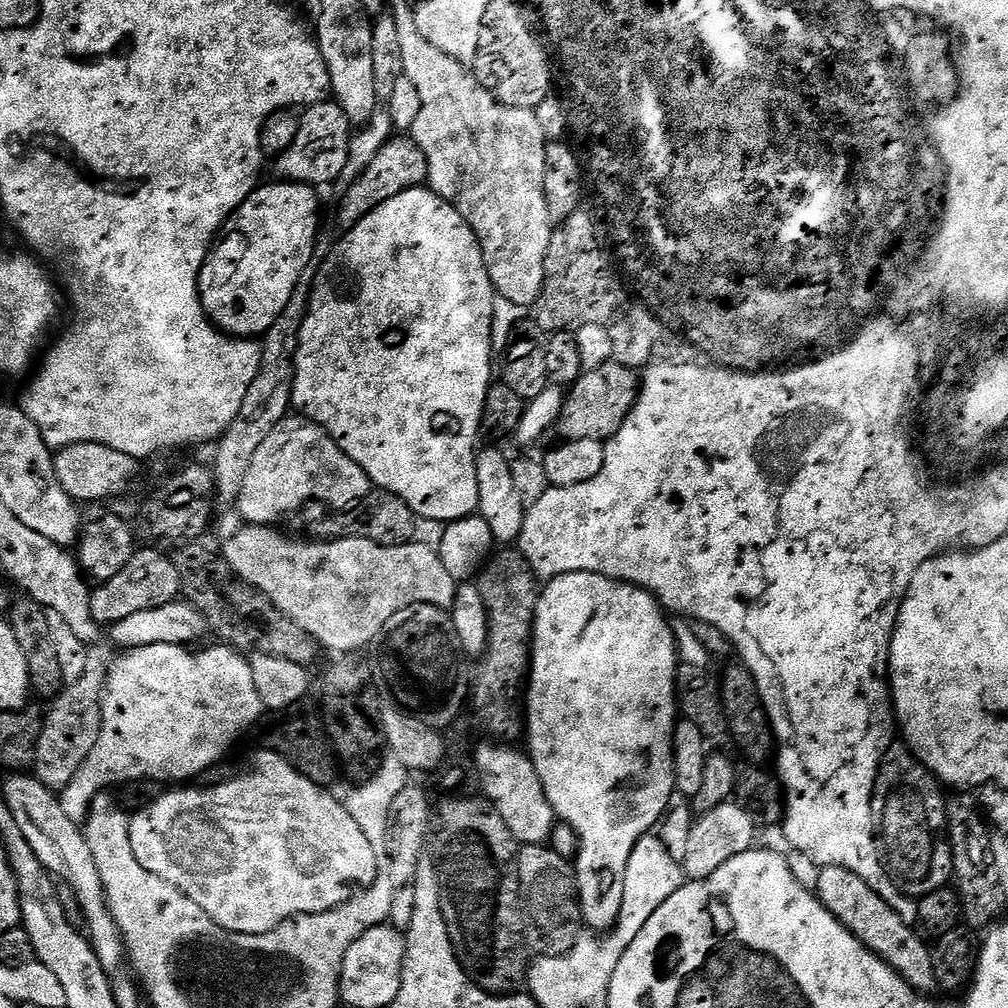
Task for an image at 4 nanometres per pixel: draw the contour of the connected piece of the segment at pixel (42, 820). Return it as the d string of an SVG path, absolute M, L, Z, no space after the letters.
M32 774L5 775L2 795L6 806L10 806L10 814L14 814L14 822L18 822L18 830L30 842L30 850L38 854L38 862L47 868L53 877L59 878L65 885L73 888L86 921L86 935L92 948L98 954L102 966L114 970L126 956L124 939L120 937L118 926L108 909L104 898L102 880L98 878L98 870L94 866L94 856L90 854L90 846L86 842L81 825L75 824L62 805L56 801L57 793Z

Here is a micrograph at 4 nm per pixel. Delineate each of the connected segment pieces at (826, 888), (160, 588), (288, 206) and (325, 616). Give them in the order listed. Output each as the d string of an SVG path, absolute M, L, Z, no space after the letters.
M824 866L817 872L820 873L816 876L814 895L826 906L826 910L830 910L830 914L834 914L836 921L846 925L862 944L866 945L875 956L886 961L911 988L915 988L921 994L931 993L931 988L937 987L934 966L932 965L932 950L927 943L923 944L925 941L922 939L921 933L900 917L881 896L874 894L874 890L870 890L868 884L862 882L862 878L858 878L850 870L846 870L842 866Z
M156 546L141 547L122 566L119 574L114 574L105 584L99 585L91 593L90 610L92 618L100 626L111 626L120 620L130 618L139 611L150 611L151 608L166 606L181 595L180 574L175 559L163 556Z
M275 182L276 184L261 183L256 191L251 192L242 202L242 206L237 212L233 212L228 217L228 221L224 223L222 235L213 243L212 251L204 260L204 265L200 271L200 301L204 307L204 313L208 315L208 319L216 325L222 332L228 333L230 336L237 338L260 338L265 332L270 330L270 326L274 326L274 322L278 322L278 314L282 314L282 310L286 310L286 306L293 303L296 287L300 284L300 279L304 276L304 271L308 268L312 256L317 255L316 242L321 235L320 229L320 200L316 197L317 189L311 184L293 184L291 182Z
M240 526L236 533L229 538L224 544L224 552L222 558L229 564L230 570L234 570L234 574L239 580L245 580L250 586L254 586L261 594L267 596L281 616L287 616L292 623L298 625L302 630L306 630L306 634L310 634L316 639L317 645L333 648L334 651L340 652L336 654L352 654L355 648L367 649L369 645L375 641L376 636L382 630L382 626L386 626L386 622L390 618L394 618L394 614L398 614L398 610L406 610L406 606L414 606L415 604L429 604L430 606L438 606L439 608L451 609L458 581L450 578L446 566L442 566L442 558L439 551L435 547L432 548L428 544L420 544L421 542L413 542L411 544L403 544L402 546L382 546L378 542L370 542L366 538L342 538L341 540L326 540L323 538L315 538L316 540L295 540L292 536L283 536L277 529L272 526Z

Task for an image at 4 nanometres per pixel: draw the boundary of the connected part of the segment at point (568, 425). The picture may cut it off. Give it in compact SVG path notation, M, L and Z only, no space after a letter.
M609 362L598 366L598 370L583 372L567 389L564 397L564 409L560 412L560 419L554 425L554 432L560 435L561 441L581 440L582 438L594 438L601 442L607 442L622 426L622 422L630 414L630 410L636 406L636 398L642 391L641 377L631 367Z

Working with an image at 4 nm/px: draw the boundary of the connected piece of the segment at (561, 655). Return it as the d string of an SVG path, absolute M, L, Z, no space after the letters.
M571 572L547 581L536 598L536 620L532 623L532 647L530 649L530 671L526 677L526 741L527 755L542 782L542 790L550 802L557 821L569 824L574 835L580 839L580 853L574 859L576 889L580 895L580 915L589 929L604 934L616 924L621 910L622 890L626 866L634 846L653 831L660 815L668 808L676 792L676 779L672 773L672 733L678 723L676 702L676 670L678 667L677 647L669 617L660 607L659 600L646 588L623 584L620 580L608 580L593 572Z

